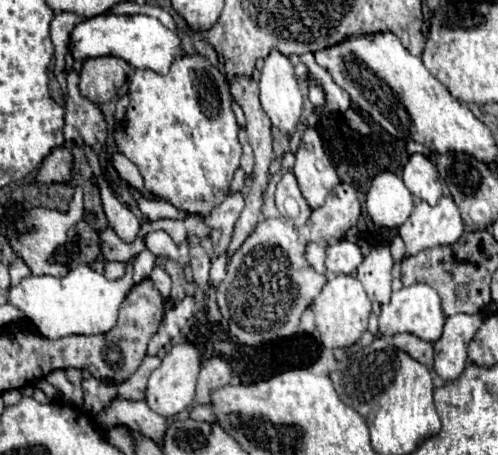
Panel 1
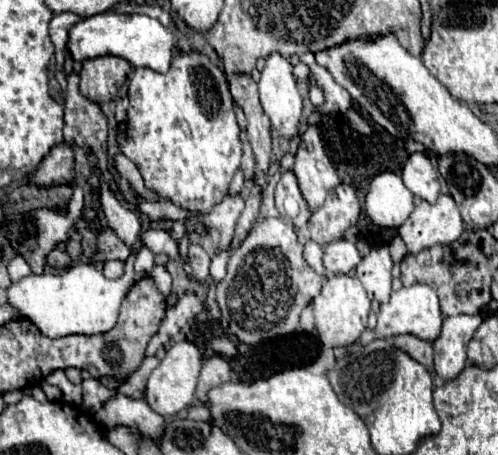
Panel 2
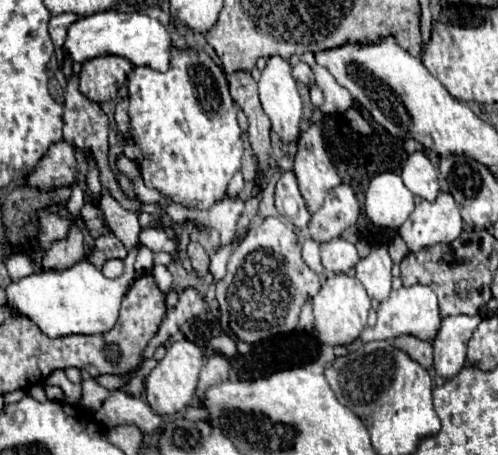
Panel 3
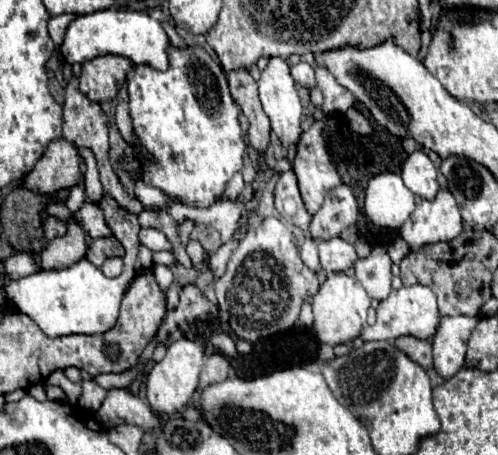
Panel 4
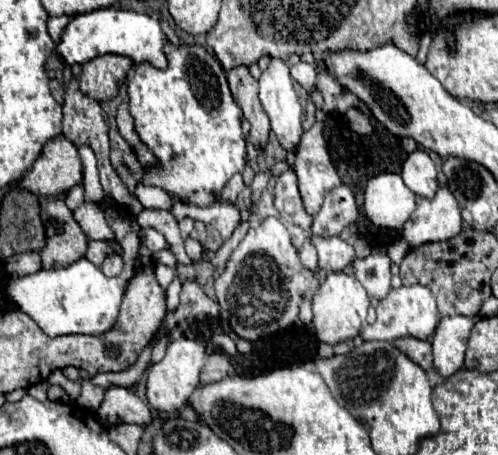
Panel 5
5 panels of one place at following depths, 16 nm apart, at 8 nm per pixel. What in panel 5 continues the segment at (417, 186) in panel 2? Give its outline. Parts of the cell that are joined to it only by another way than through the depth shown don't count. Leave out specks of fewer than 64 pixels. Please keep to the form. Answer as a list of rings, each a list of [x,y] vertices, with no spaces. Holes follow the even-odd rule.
[[[424,150],[412,152],[402,166],[404,184],[422,198],[434,198],[438,190],[438,170]]]

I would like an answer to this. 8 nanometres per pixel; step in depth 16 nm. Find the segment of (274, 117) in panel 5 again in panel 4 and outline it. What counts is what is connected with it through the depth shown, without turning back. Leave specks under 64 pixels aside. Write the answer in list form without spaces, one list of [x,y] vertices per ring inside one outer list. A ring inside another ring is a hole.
[[[272,56],[268,60],[266,70],[262,70],[258,84],[260,84],[260,102],[262,102],[262,108],[272,122],[272,130],[278,134],[278,138],[284,146],[296,144],[300,140],[300,134],[302,134],[302,130],[300,130],[302,104],[300,104],[300,98],[298,98],[296,82],[290,74],[290,64],[286,60],[282,60],[280,56]]]

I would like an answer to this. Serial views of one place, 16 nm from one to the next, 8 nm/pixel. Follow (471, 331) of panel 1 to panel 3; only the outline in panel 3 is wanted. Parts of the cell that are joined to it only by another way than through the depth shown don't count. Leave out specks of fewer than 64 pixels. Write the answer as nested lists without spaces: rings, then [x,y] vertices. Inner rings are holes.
[[[446,316],[434,344],[436,374],[444,380],[454,378],[466,364],[466,346],[482,316]]]

